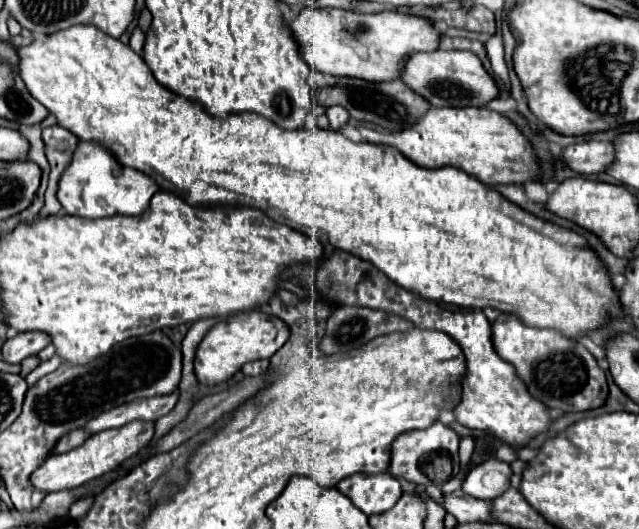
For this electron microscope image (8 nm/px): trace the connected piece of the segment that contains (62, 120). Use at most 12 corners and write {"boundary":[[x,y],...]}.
{"boundary":[[78,24],[18,48],[80,140],[434,302],[566,336],[604,264],[458,168],[210,116]]}

